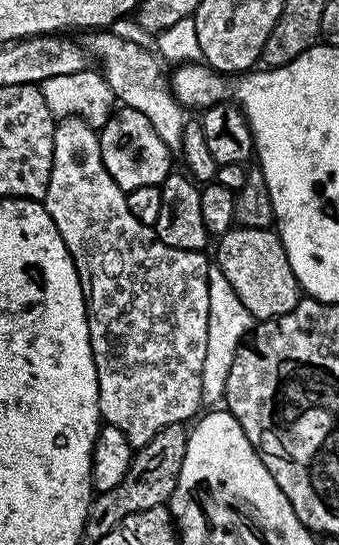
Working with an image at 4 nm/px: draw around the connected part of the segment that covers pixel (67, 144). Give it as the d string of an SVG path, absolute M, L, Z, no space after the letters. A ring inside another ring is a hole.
M81 119L59 120L54 133L54 157L52 158L52 168L50 169L50 185L46 189L42 202L44 208L50 213L54 225L58 225L58 233L62 233L62 241L66 241L66 249L70 253L72 260L75 261L76 271L80 275L80 282L84 285L88 309L88 328L90 329L90 349L92 350L92 360L98 377L98 401L100 402L101 420L104 423L109 423L118 429L122 429L122 433L128 438L132 448L139 449L145 447L162 429L166 429L166 425L187 424L201 410L199 407L202 407L204 403L202 369L204 368L206 349L208 348L208 318L210 317L208 268L210 259L209 256L207 259L207 254L204 251L174 249L170 245L166 245L166 241L159 239L155 230L149 224L147 227L132 212L128 199L129 196L116 184L114 177L110 177L110 173L102 161L102 149L100 148L100 137L97 128L92 127Z

